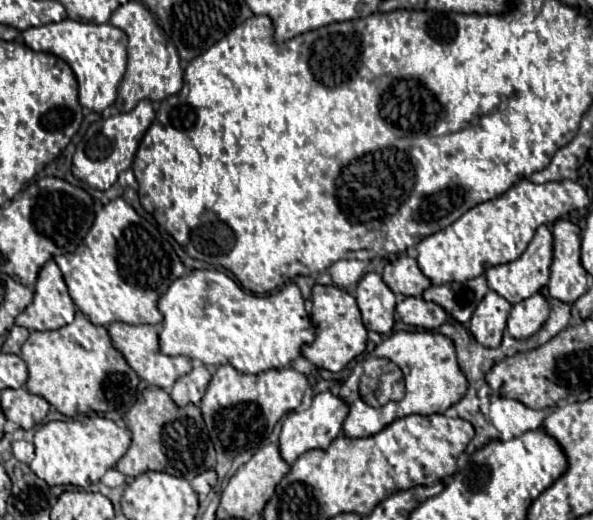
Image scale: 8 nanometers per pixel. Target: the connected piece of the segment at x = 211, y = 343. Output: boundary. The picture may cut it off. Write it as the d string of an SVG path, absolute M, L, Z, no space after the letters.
M198 269L176 279L160 297L158 309L164 315L160 331L160 351L164 355L184 355L214 367L232 365L236 371L246 375L288 367L294 359L302 357L302 345L316 337L316 327L304 307L304 299L296 283L288 283L272 295L254 295L244 291L222 271Z

